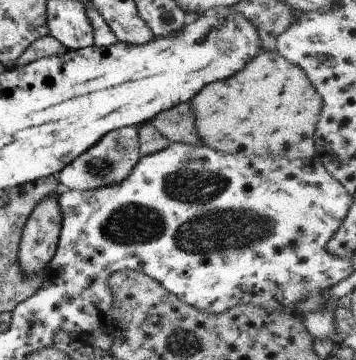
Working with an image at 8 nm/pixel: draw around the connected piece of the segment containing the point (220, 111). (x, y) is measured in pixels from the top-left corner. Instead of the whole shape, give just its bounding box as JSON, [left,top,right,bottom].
[189,51,321,159]

